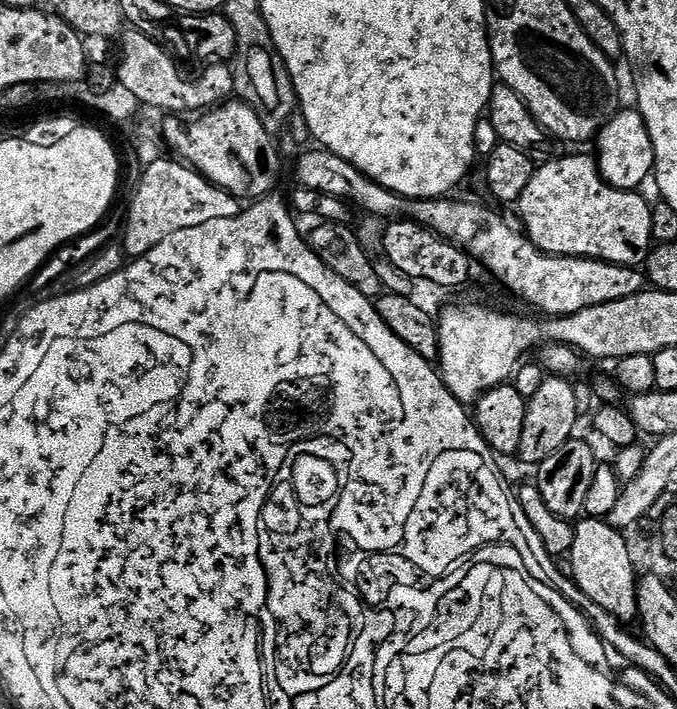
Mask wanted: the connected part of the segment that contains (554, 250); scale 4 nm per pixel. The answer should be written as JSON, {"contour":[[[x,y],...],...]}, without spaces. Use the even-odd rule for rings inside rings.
{"contour":[[[557,155],[555,158],[548,158],[535,169],[533,177],[530,178],[529,185],[522,191],[518,201],[518,208],[520,208],[520,216],[524,219],[522,225],[523,231],[526,233],[529,240],[540,249],[541,252],[550,252],[554,256],[587,256],[589,260],[605,260],[611,264],[631,264],[633,266],[640,266],[648,259],[648,254],[654,247],[654,241],[651,234],[651,216],[652,209],[649,202],[643,200],[636,190],[629,190],[627,188],[615,188],[613,184],[607,184],[604,177],[600,175],[600,165],[596,163],[591,155],[588,156],[561,156]]]}

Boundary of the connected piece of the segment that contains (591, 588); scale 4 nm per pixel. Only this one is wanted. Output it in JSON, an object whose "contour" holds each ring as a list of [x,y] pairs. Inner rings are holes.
{"contour":[[[584,518],[575,525],[574,546],[570,553],[572,570],[570,576],[575,580],[582,594],[602,606],[621,622],[635,621],[636,586],[638,573],[633,566],[628,549],[630,540],[621,529],[609,524],[604,518]]]}

